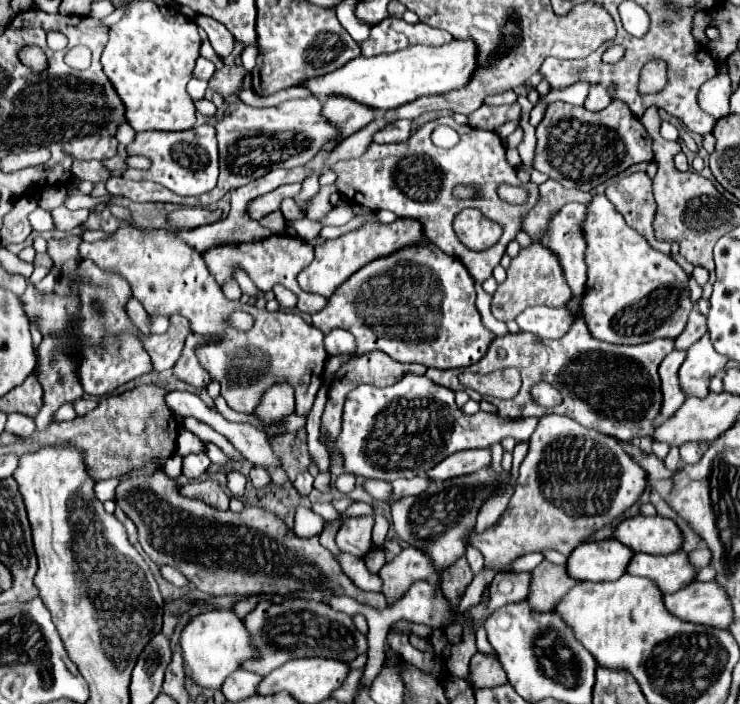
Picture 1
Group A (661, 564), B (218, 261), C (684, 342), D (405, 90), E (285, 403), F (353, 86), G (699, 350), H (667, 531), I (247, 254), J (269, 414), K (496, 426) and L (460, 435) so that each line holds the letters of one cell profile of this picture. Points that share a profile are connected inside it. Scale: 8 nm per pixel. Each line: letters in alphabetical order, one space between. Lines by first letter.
A
B I
C
D F
E J
G
H
K L

